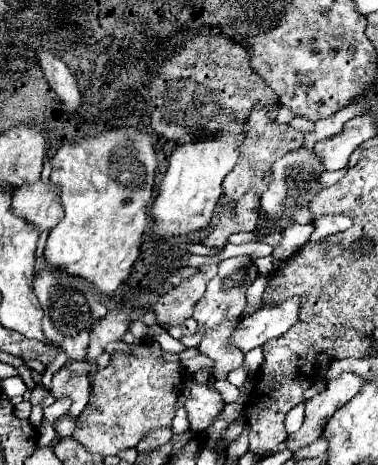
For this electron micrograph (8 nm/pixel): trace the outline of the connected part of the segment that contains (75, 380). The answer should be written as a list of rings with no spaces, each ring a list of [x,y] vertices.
[[[60,369],[58,373],[54,373],[50,393],[56,399],[68,395],[72,399],[72,407],[70,407],[68,415],[78,417],[90,401],[90,375],[74,373],[72,369]]]

